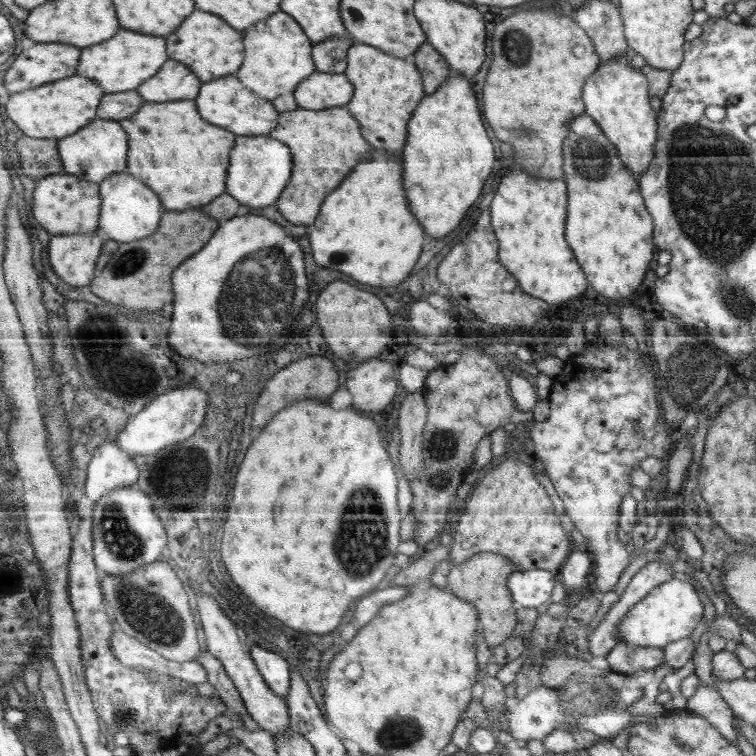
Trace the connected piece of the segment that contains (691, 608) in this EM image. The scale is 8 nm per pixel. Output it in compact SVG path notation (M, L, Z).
M674 578L652 590L621 618L617 626L618 639L638 647L664 648L668 644L690 637L703 614L704 607L694 587L686 581Z

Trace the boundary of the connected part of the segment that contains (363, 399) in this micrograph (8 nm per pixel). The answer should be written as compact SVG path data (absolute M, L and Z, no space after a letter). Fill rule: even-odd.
M382 356L367 360L358 368L347 372L346 388L352 394L352 404L364 412L382 410L394 398L398 390L398 380L392 372L392 366L382 362Z

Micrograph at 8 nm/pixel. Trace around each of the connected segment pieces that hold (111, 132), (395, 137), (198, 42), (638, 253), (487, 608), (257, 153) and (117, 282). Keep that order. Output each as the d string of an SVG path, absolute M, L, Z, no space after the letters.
M98 117L82 131L60 139L59 149L65 165L65 173L71 173L88 181L96 181L102 185L113 175L128 171L131 137L127 129L124 130L121 121Z
M355 42L347 52L347 70L343 73L354 85L354 94L346 108L352 116L356 116L356 120L360 120L360 124L364 124L362 134L368 136L368 142L378 150L400 150L410 129L410 116L426 95L422 72L414 61L392 56L369 44Z
M196 12L184 22L178 32L168 39L168 52L174 60L187 64L204 83L234 75L243 66L247 56L246 45L243 43L243 31L232 28L224 18L212 12Z
M585 112L570 124L572 130L563 142L564 180L568 180L568 244L576 248L576 256L580 256L580 264L584 264L584 272L590 278L592 288L600 296L610 300L626 300L638 288L652 262L654 243L652 242L652 216L647 208L642 208L642 196L638 192L638 182L627 164L619 157L617 148L608 140L599 123Z
M481 552L475 554L470 560L462 564L451 563L451 569L447 576L447 586L456 596L471 601L479 611L483 640L488 649L503 644L513 634L519 622L518 611L514 607L514 599L508 578L520 570L508 556L502 556L498 552Z
M236 135L230 151L226 192L244 206L266 208L279 200L292 175L292 153L283 141L269 135Z
M202 209L166 211L160 229L152 237L122 243L108 266L95 277L88 289L110 303L139 313L159 315L166 304L175 302L174 276L179 266L211 243L221 226L220 220L208 216Z

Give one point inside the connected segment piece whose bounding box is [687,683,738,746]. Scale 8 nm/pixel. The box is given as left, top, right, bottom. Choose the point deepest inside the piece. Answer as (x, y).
(706, 702)

